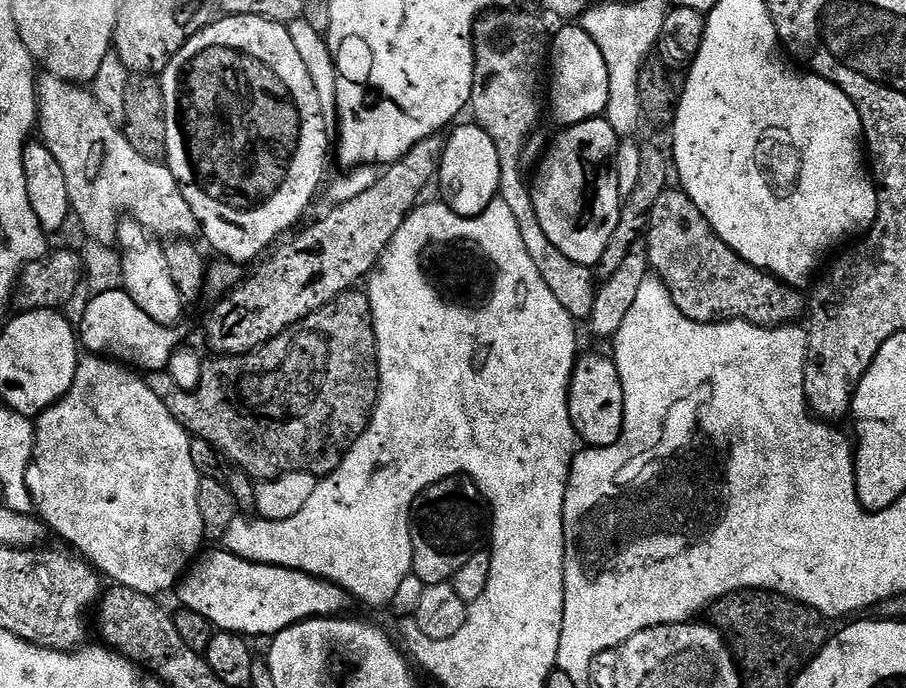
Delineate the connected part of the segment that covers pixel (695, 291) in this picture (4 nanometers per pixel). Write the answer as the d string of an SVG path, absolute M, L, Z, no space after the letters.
M669 190L654 202L646 233L651 271L668 287L674 306L699 324L747 320L761 328L792 326L805 315L806 300L793 285L746 263L706 222L683 190Z

